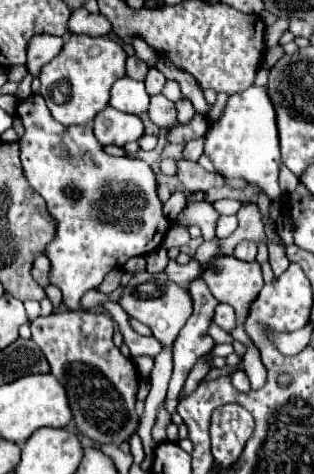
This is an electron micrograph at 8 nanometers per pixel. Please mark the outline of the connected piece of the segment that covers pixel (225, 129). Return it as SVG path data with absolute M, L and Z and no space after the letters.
M249 87L229 97L221 117L213 121L209 131L205 133L205 155L211 159L215 171L223 177L241 177L247 183L257 183L269 199L279 197L279 137L275 125L275 111L265 87Z

